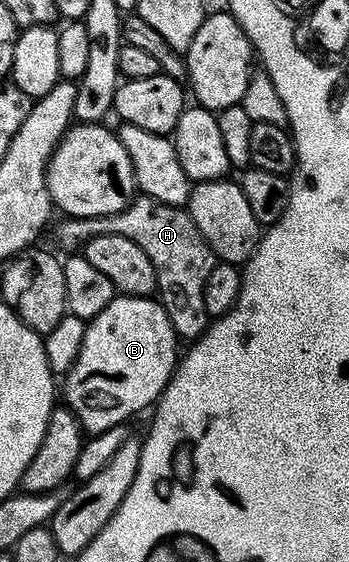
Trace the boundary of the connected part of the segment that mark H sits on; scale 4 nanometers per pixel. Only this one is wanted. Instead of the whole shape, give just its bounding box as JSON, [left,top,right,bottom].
[57,194,219,341]

